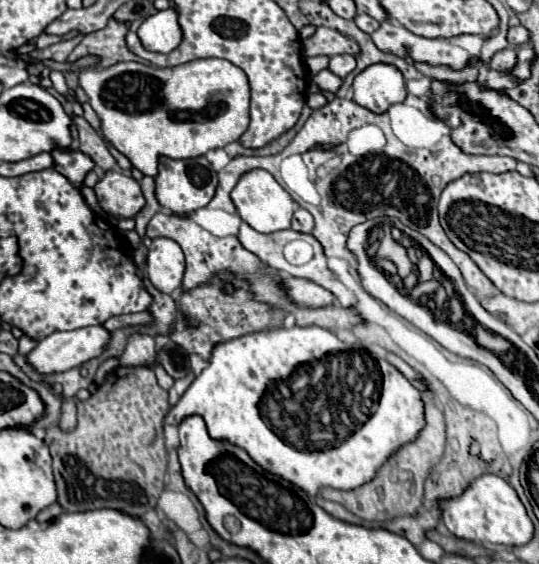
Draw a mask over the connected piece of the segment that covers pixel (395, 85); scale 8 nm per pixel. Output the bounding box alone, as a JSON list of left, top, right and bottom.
[353,63,405,113]

